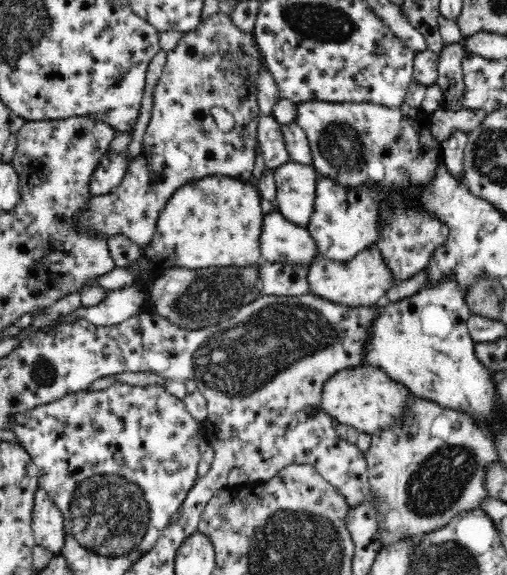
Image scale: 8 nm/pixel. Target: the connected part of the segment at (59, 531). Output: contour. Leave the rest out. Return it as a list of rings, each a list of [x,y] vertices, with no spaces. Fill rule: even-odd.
[[[38,488],[34,497],[32,529],[35,545],[43,547],[54,556],[62,554],[66,530],[64,517],[48,494]]]

